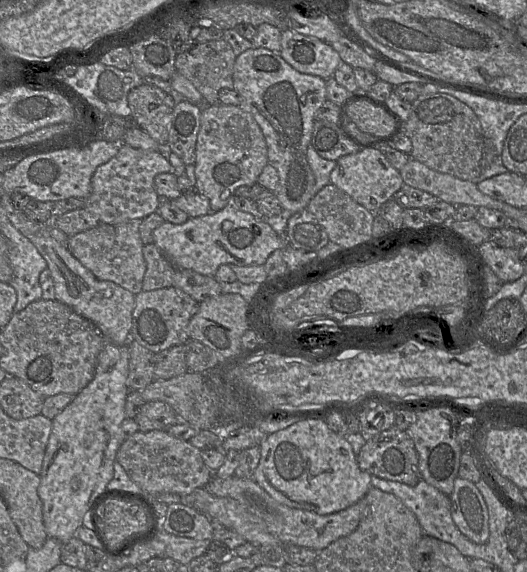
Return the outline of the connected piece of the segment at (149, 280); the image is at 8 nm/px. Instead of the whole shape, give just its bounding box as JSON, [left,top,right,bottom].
[142,243,185,292]

